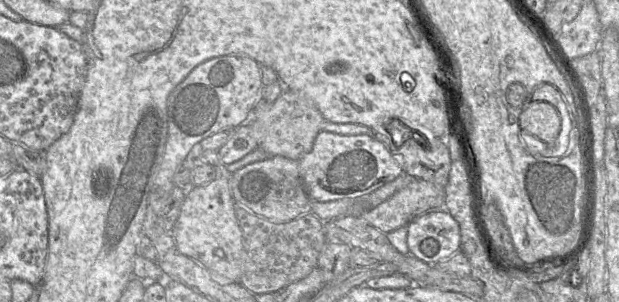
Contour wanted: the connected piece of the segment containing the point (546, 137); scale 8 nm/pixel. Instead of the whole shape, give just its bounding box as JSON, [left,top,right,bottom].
[520,101,560,144]

